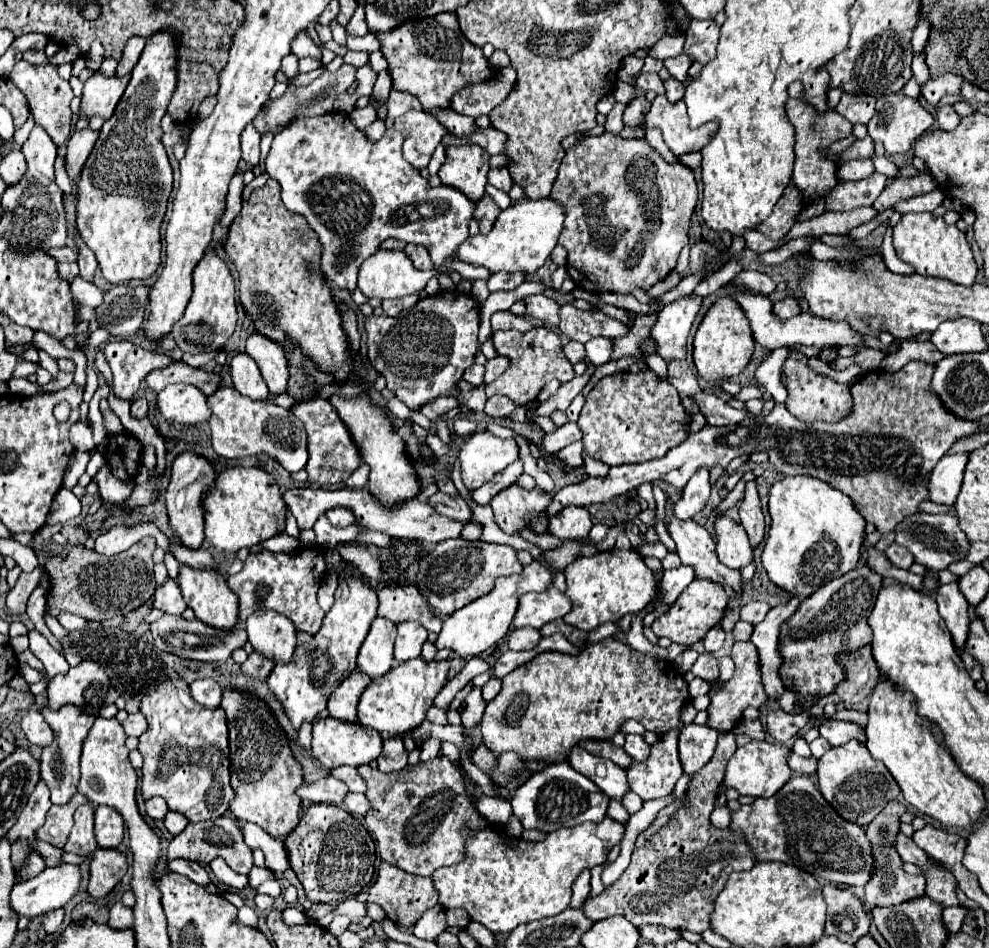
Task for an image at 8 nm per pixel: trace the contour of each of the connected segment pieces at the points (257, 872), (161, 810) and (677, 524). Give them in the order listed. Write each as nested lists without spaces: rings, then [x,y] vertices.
[[[252,868],[252,872],[248,874],[248,882],[250,882],[250,886],[252,888],[258,888],[266,878],[272,878],[272,874],[268,872],[268,870],[264,870],[264,868]]]
[[[152,796],[152,798],[148,798],[148,802],[146,802],[146,814],[148,814],[150,818],[154,818],[154,820],[164,820],[166,812],[168,812],[168,804],[166,804],[166,800],[164,800],[162,796]]]
[[[666,496],[666,518],[668,518],[668,532],[670,532],[672,540],[676,542],[676,554],[680,556],[682,564],[694,566],[698,578],[706,578],[706,580],[712,580],[718,584],[726,584],[732,590],[740,590],[740,572],[730,570],[724,564],[720,564],[720,560],[716,556],[716,544],[704,526],[700,526],[694,520],[680,520],[674,516],[674,502],[670,500],[670,496]]]

